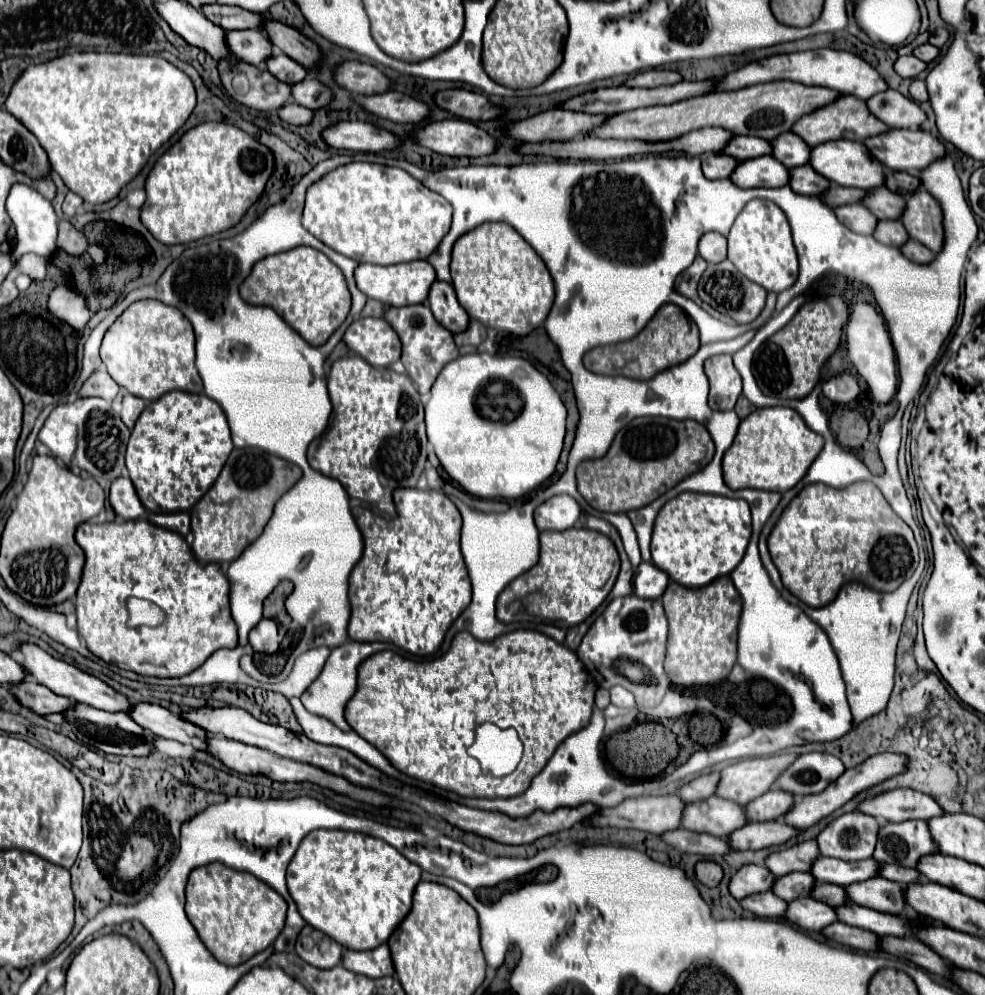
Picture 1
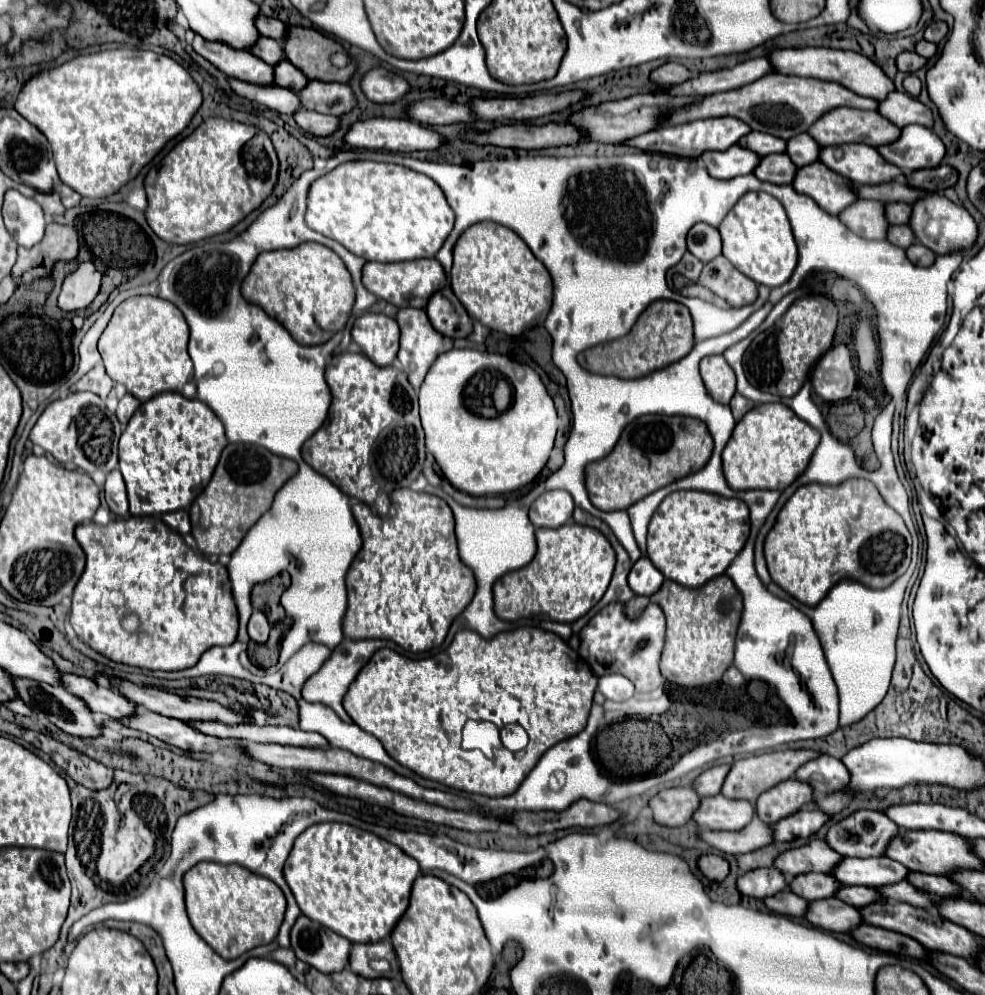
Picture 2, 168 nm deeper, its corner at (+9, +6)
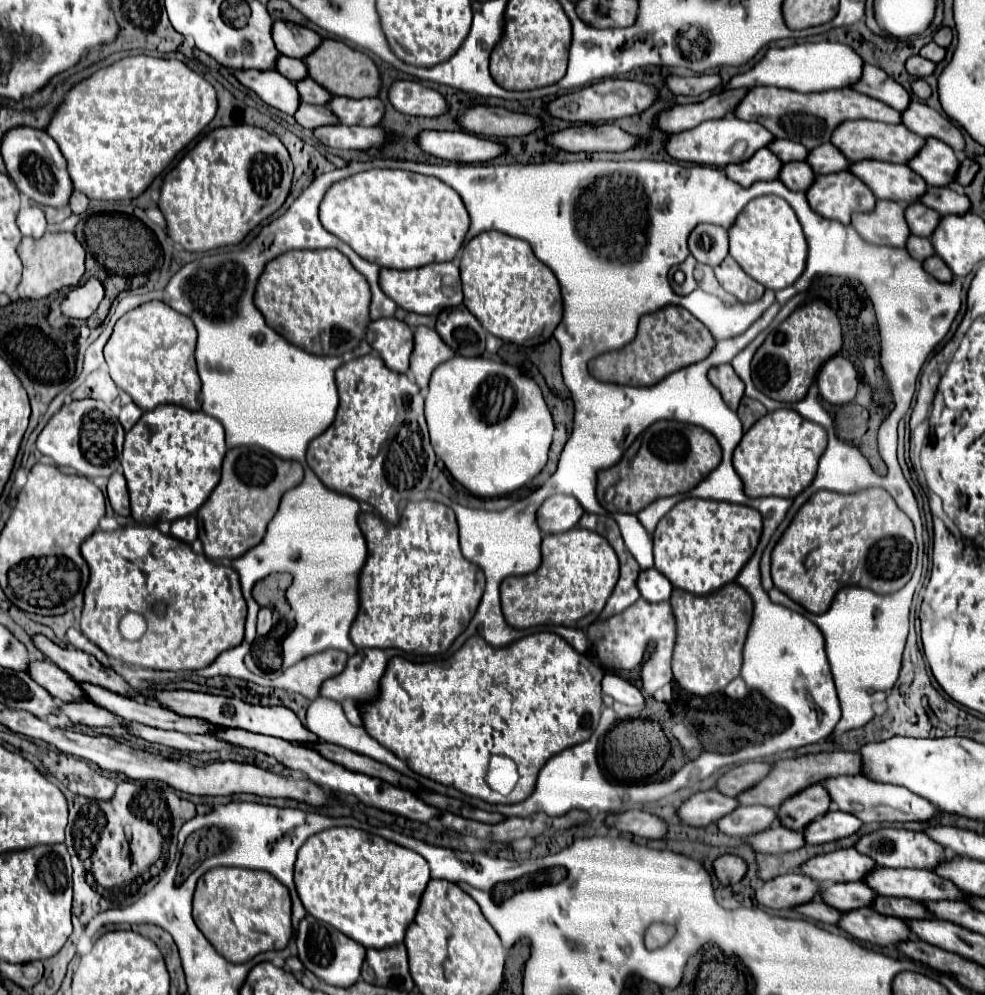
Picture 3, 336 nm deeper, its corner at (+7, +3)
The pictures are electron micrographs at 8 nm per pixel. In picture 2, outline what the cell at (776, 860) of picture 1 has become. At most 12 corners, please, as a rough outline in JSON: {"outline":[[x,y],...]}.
{"outline":[[825,841],[781,853],[775,867],[791,881],[811,871],[829,873],[843,855]]}

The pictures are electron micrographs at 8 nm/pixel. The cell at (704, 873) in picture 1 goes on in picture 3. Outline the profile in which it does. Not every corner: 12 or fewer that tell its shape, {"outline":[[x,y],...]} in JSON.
{"outline":[[725,854],[713,862],[717,880],[737,884],[747,866],[739,856]]}

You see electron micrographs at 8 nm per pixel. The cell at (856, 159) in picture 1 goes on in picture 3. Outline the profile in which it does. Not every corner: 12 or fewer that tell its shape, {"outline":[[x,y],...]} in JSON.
{"outline":[[849,164],[875,198],[913,202],[925,182],[905,164]]}

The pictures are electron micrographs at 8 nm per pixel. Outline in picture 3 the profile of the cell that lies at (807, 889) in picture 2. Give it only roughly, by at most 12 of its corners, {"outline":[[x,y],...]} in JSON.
{"outline":[[863,882],[823,886],[819,898],[837,910],[869,906],[877,894]]}

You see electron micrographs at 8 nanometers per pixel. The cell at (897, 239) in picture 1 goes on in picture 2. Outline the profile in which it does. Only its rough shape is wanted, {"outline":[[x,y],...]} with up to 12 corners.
{"outline":[[891,225],[887,239],[901,249],[915,243],[909,225]]}

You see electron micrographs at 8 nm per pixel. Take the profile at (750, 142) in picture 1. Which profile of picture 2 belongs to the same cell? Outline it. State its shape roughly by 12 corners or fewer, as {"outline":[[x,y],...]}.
{"outline":[[751,131],[739,145],[761,157],[783,153],[787,141]]}

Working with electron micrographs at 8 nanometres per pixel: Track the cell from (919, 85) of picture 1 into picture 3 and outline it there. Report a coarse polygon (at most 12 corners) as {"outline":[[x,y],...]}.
{"outline":[[915,80],[911,90],[919,100],[931,96],[925,80]]}

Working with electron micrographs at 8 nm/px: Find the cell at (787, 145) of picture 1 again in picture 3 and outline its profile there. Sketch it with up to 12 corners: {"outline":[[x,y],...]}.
{"outline":[[833,144],[809,150],[815,174],[847,170],[849,160]]}

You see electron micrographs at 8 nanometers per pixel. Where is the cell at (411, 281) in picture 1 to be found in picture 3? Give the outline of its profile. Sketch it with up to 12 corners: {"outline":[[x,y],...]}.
{"outline":[[453,262],[381,268],[399,308],[439,314],[463,302]]}

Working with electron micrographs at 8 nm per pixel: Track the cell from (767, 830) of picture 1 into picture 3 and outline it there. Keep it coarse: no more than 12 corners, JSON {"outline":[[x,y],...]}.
{"outline":[[835,810],[813,820],[807,844],[825,844],[857,832],[861,822]]}

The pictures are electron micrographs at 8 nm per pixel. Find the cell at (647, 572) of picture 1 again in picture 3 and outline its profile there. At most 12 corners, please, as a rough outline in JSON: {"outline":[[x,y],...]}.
{"outline":[[655,568],[641,570],[637,588],[649,602],[671,596],[671,582]]}

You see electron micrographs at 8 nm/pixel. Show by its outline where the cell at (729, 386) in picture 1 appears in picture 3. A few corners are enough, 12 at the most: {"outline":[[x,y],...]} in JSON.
{"outline":[[731,364],[709,370],[709,382],[737,410],[745,386]]}

